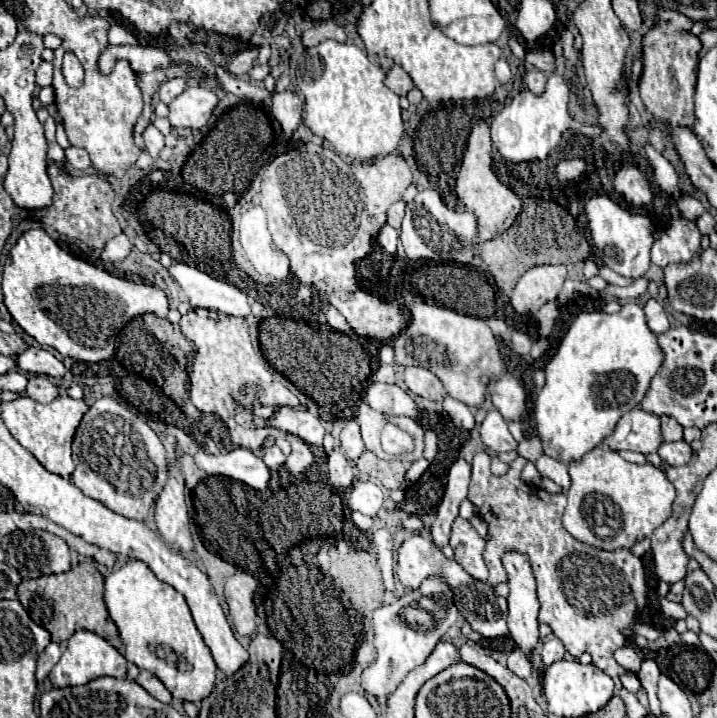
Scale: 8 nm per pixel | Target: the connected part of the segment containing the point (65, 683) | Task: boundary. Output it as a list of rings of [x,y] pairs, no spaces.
[[[78,628],[70,636],[68,646],[66,646],[60,662],[52,668],[52,672],[50,672],[48,678],[54,687],[66,688],[84,686],[90,680],[96,680],[96,678],[102,678],[102,676],[126,678],[126,658],[112,644],[108,644],[104,638],[96,636],[94,632]]]

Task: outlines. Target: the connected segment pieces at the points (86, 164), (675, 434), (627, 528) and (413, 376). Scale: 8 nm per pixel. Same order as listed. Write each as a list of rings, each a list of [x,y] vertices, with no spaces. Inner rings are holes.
[[[70,146],[66,150],[66,160],[78,170],[88,170],[90,168],[90,156],[88,156],[88,152],[84,152],[84,148],[72,148]]]
[[[660,416],[660,422],[662,422],[662,438],[664,440],[682,440],[682,426],[670,418],[670,416]]]
[[[598,446],[584,460],[568,466],[572,486],[568,490],[568,506],[562,516],[564,528],[590,546],[602,550],[632,548],[638,540],[652,536],[652,532],[672,514],[674,486],[664,470],[654,464],[626,462],[618,452]]]
[[[410,366],[406,368],[404,372],[404,384],[408,386],[410,392],[422,396],[422,398],[428,398],[428,400],[442,400],[444,398],[444,386],[442,382],[438,380],[436,374],[432,374],[430,370],[426,368],[420,368],[420,366]]]

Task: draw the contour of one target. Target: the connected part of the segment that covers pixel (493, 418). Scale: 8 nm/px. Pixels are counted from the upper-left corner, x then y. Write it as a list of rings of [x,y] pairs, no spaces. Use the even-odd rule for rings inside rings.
[[[490,410],[486,414],[484,422],[480,424],[480,438],[494,454],[510,452],[510,450],[516,450],[516,446],[518,446],[518,442],[508,432],[508,426],[498,410]]]

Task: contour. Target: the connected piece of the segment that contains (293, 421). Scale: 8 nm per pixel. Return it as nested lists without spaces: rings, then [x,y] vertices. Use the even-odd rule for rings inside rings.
[[[276,408],[272,418],[264,420],[266,426],[274,426],[278,430],[290,432],[300,436],[306,444],[322,446],[324,428],[316,416],[312,416],[308,410],[294,410],[294,408]]]

